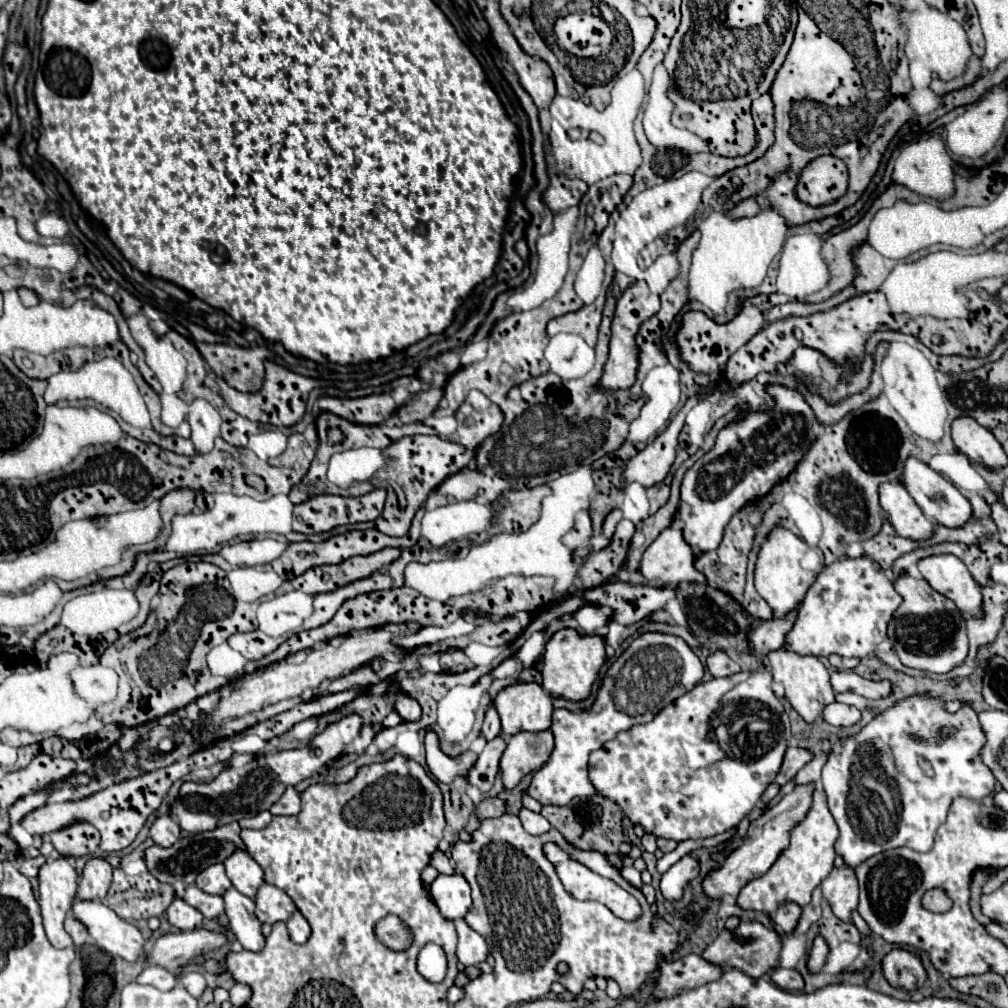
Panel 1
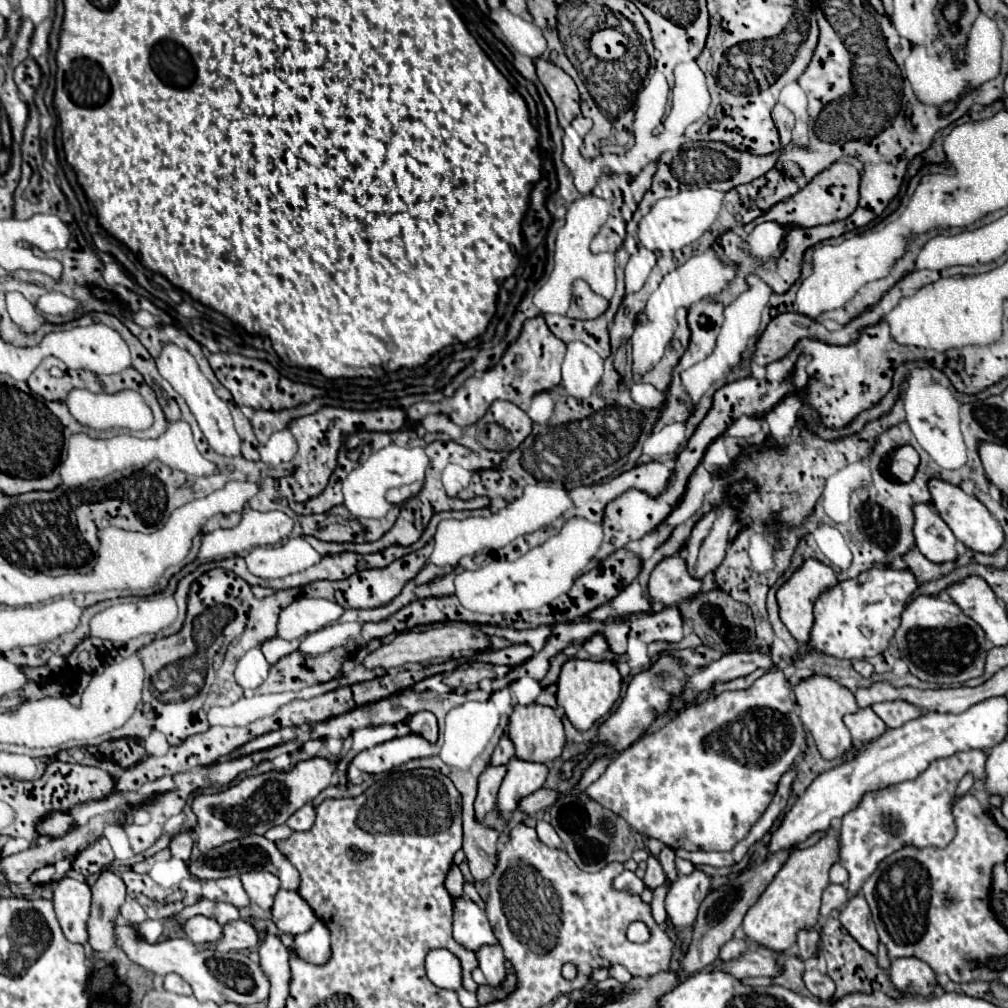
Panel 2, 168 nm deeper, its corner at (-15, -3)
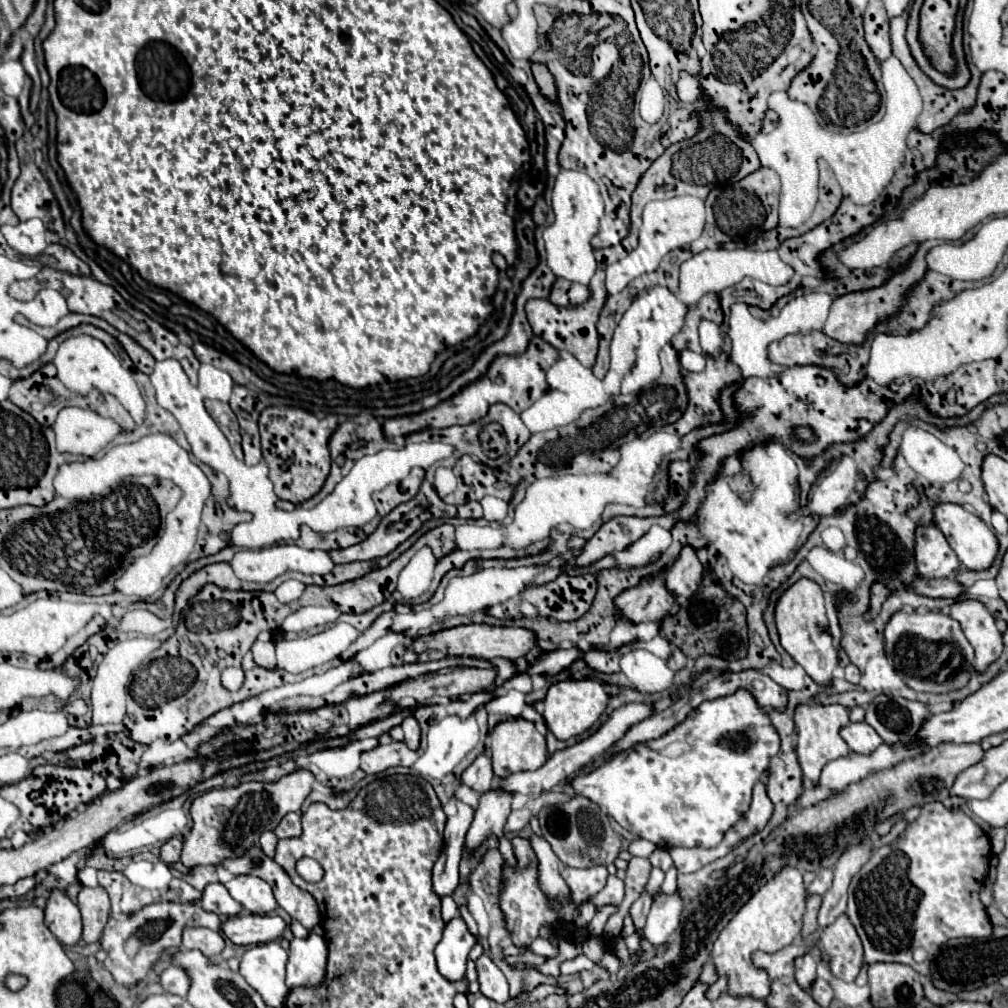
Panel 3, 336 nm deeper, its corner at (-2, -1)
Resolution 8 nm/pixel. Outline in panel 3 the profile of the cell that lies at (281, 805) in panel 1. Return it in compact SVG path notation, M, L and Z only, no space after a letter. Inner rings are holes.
M290 812L286 814L286 818L282 818L282 822L276 826L274 834L278 838L292 838L292 836L300 836L302 828L300 828L300 812Z

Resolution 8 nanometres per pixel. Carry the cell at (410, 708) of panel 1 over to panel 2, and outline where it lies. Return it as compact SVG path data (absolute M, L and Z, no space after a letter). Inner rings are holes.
M417 712L409 718L409 726L413 734L423 736L429 744L437 742L437 718L431 712Z

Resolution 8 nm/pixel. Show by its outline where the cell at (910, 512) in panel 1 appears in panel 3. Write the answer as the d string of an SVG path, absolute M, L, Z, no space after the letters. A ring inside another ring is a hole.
M934 524L918 526L914 556L918 574L922 578L952 578L960 568L958 556Z

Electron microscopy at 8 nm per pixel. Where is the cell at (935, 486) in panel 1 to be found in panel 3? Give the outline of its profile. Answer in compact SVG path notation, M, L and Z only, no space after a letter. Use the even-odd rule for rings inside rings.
M940 502L938 506L934 506L934 524L942 530L942 534L946 536L950 548L956 552L958 560L962 562L964 568L968 570L986 570L996 552L998 552L998 540L994 536L994 532L972 512L968 512L964 506L960 504L950 504L950 502Z

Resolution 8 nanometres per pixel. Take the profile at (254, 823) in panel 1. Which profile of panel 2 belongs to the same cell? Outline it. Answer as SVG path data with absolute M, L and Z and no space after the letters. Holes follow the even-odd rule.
M281 824L281 826L275 826L271 830L265 832L265 838L271 840L271 842L277 842L277 840L285 840L291 836L291 828L287 824Z

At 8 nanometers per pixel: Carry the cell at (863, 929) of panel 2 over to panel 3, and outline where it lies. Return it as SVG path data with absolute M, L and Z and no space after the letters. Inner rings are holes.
M846 914L838 916L834 924L826 926L820 936L820 950L830 960L832 976L846 982L854 982L862 966L862 942L854 930L854 924Z

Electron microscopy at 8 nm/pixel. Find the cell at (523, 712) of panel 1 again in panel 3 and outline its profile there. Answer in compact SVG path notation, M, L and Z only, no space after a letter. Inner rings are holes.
M512 718L498 722L490 734L490 756L492 756L492 766L494 774L500 778L506 778L508 774L522 772L522 770L536 770L540 768L546 758L548 758L548 748L546 748L546 736L540 734L534 726L534 722L524 720L524 718Z

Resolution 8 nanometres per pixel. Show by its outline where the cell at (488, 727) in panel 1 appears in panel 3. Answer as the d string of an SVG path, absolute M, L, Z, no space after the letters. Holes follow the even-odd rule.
M480 754L462 774L462 784L470 786L476 792L486 792L492 788L492 780L494 780L494 772L490 766L490 756L488 754Z

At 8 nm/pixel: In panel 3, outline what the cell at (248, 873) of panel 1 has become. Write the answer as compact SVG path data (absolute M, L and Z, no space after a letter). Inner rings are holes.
M234 876L226 882L226 888L234 900L254 914L266 914L278 906L272 888L258 876Z

